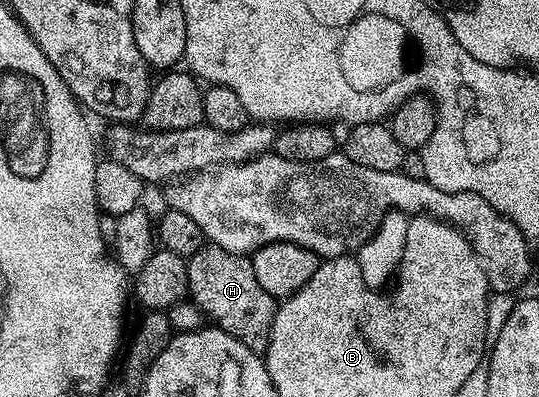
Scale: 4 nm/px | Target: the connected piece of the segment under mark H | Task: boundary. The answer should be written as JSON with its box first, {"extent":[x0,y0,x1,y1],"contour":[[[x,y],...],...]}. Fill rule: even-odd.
{"extent":[186,244,276,354],"contour":[[[203,244],[196,255],[186,263],[188,271],[188,297],[198,305],[207,318],[210,317],[217,328],[228,335],[238,337],[244,347],[253,353],[265,354],[270,338],[270,328],[274,322],[276,299],[260,287],[256,271],[252,271],[250,257],[241,253],[224,251],[224,247]]]}

